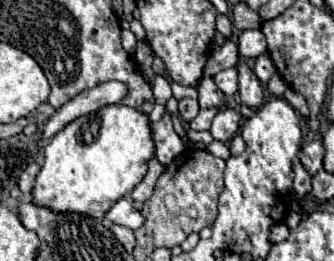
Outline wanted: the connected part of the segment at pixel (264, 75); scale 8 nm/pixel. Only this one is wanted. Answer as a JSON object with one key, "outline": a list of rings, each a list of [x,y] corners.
{"outline":[[[260,55],[258,59],[256,59],[256,65],[254,65],[254,73],[258,75],[258,79],[260,79],[260,83],[264,85],[264,83],[268,83],[268,79],[272,77],[272,73],[276,71],[276,67],[272,65],[272,59],[268,57],[268,55]]]}

